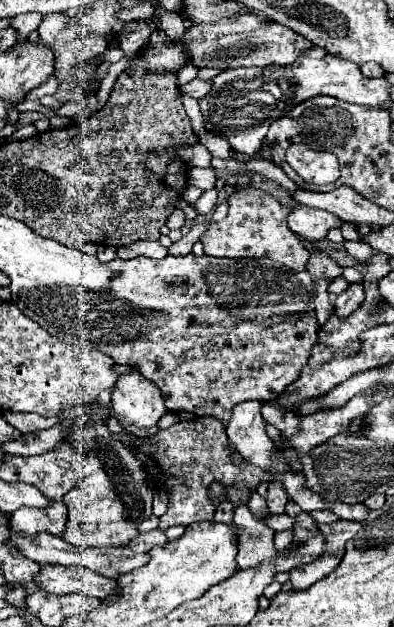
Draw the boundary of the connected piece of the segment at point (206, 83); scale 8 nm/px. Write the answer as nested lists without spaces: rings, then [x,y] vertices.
[[[193,79],[191,83],[187,83],[185,87],[179,87],[183,93],[189,93],[193,99],[203,99],[213,87],[211,79]]]

